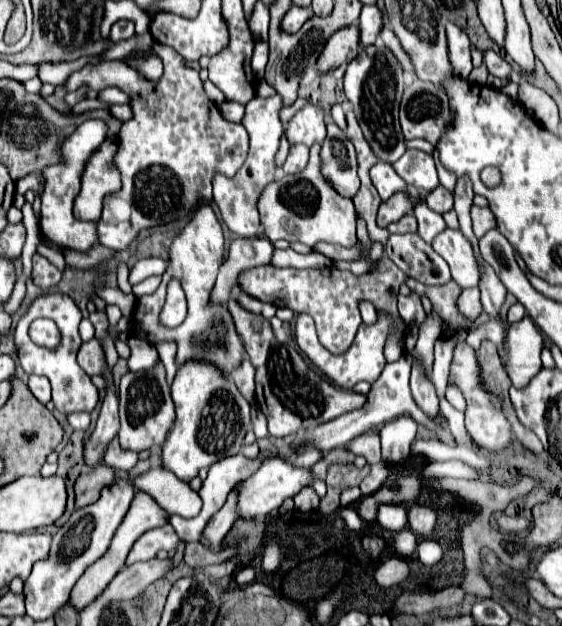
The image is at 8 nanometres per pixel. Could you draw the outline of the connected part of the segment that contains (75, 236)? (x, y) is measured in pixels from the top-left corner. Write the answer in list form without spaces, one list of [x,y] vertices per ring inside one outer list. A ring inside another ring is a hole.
[[[86,120],[82,122],[70,138],[64,140],[62,144],[62,156],[64,160],[56,166],[48,166],[44,170],[44,176],[48,180],[44,196],[42,196],[42,216],[40,216],[40,232],[44,238],[56,242],[62,248],[72,248],[72,250],[88,250],[90,246],[98,244],[96,240],[96,222],[82,222],[72,216],[72,200],[76,198],[76,192],[80,190],[80,172],[86,166],[86,160],[90,158],[106,138],[106,124],[102,120]]]

